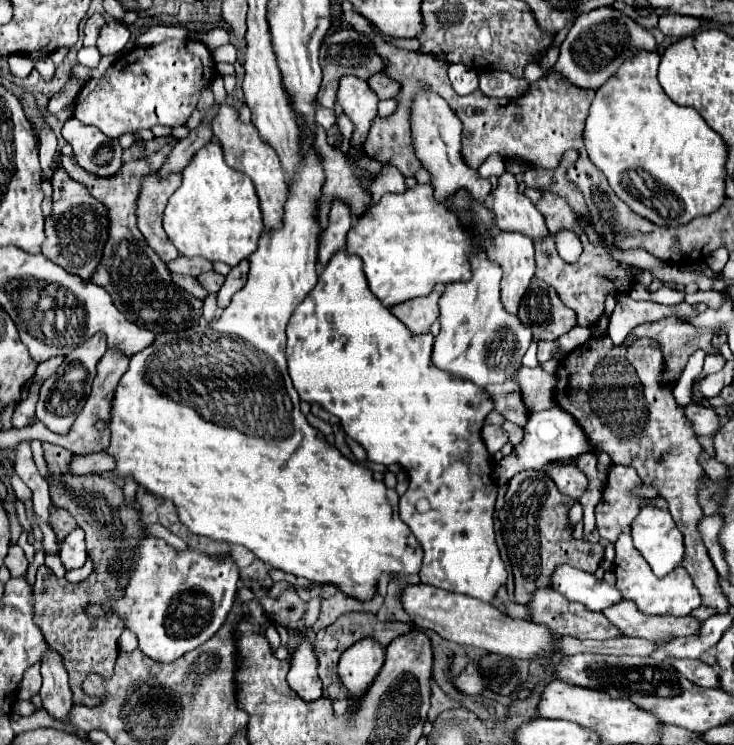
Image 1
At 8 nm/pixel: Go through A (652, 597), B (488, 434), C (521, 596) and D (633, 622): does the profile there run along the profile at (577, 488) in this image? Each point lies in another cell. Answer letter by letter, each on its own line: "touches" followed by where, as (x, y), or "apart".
A: apart
B: apart
C: touches (556, 486)
D: apart

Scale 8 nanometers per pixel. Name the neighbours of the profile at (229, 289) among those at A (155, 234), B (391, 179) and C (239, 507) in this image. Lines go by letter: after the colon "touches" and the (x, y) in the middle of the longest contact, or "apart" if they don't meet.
A: apart
B: apart
C: touches (242, 287)

